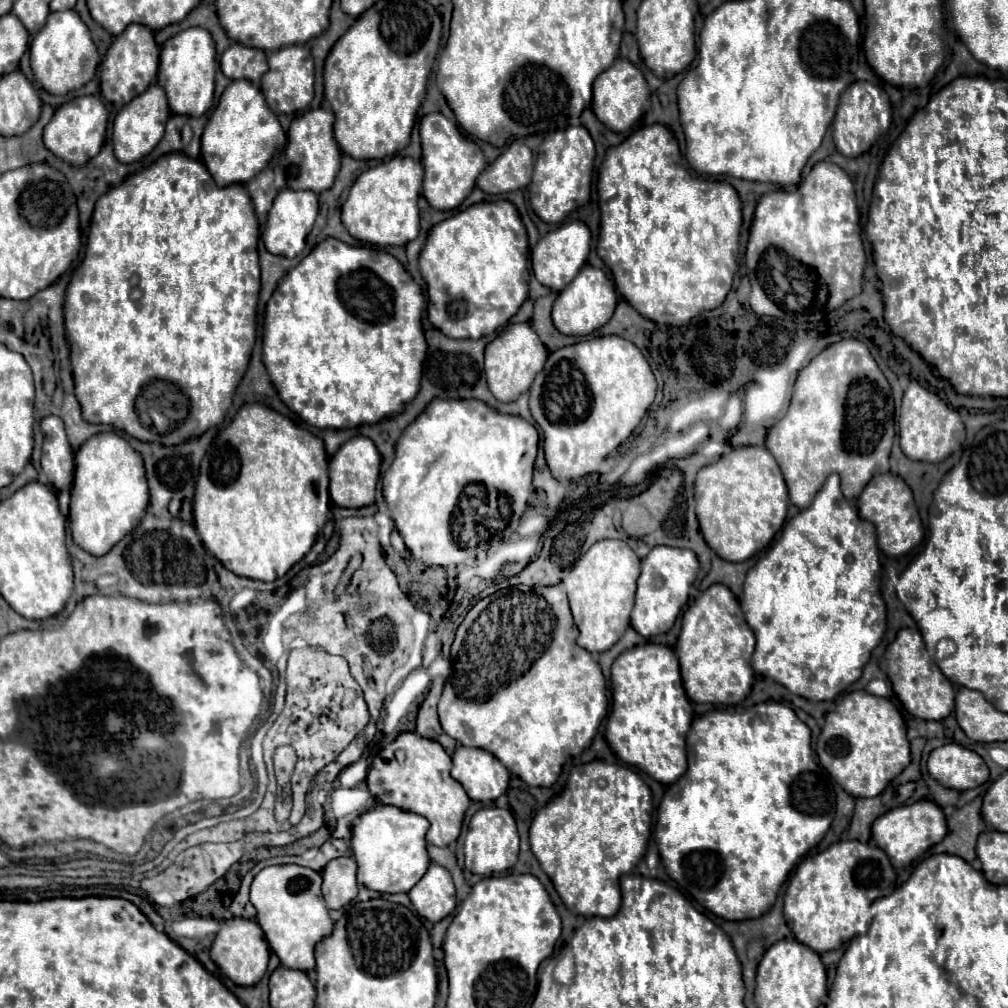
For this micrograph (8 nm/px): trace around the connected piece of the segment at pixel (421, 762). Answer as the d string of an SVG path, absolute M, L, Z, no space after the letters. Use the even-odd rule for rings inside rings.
M415 732L399 734L391 744L379 750L373 758L367 772L367 788L371 794L389 806L397 806L405 812L415 812L425 816L431 826L427 830L427 842L435 846L449 846L461 834L461 824L465 810L471 804L467 792L451 778L451 758L435 740L425 740ZM397 752L403 754L403 760L397 758Z

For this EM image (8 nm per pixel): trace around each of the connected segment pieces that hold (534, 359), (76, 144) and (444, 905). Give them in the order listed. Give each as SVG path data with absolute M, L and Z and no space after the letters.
M529 322L507 324L485 348L485 376L491 394L501 402L513 402L533 384L537 372L541 372L547 360L547 348L541 344Z
M77 96L55 110L55 116L43 130L43 144L57 158L79 168L99 154L105 140L105 130L107 130L107 110L103 100L97 96Z
M439 864L427 868L425 876L409 890L409 898L417 914L433 924L449 916L457 906L453 878Z

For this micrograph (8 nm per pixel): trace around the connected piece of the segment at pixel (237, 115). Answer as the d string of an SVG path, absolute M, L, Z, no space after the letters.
M233 80L221 94L219 104L205 126L201 136L201 160L217 186L245 184L255 178L285 144L287 136L277 116L267 108L261 90L249 80Z

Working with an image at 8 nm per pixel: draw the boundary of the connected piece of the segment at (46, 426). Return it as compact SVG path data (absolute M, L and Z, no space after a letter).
M47 416L41 422L41 430L45 434L41 468L47 474L49 484L55 486L55 490L67 490L73 484L75 462L63 420L59 416Z

